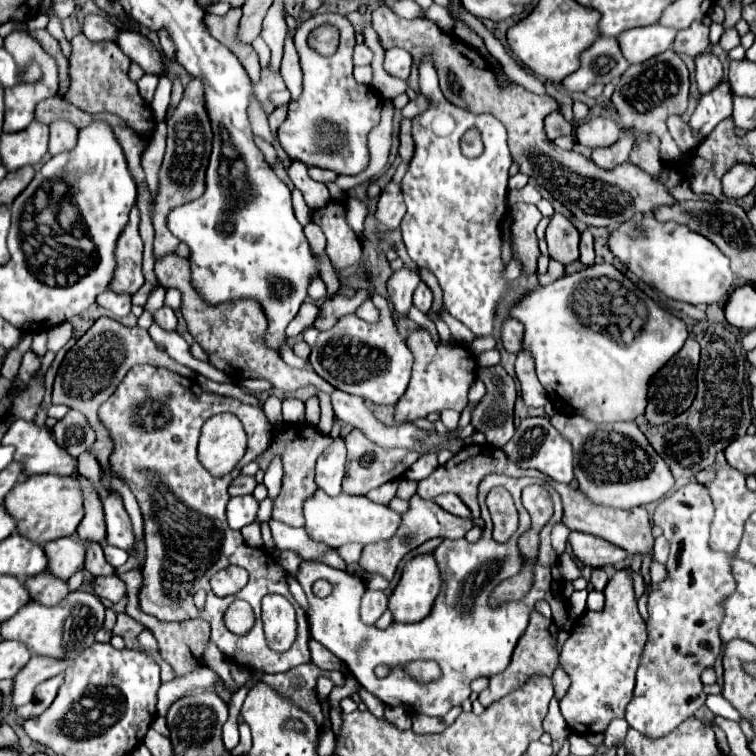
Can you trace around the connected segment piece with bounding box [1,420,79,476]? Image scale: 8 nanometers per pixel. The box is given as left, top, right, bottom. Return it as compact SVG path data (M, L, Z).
M15 420L1 440L15 446L15 460L25 464L25 476L33 474L61 474L71 476L79 460L57 446L53 434L29 420Z

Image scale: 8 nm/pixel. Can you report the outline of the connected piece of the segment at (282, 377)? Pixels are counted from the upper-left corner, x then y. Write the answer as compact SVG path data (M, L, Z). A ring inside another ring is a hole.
M165 256L165 260L155 262L155 274L161 282L163 288L179 288L183 292L183 318L187 322L187 328L191 336L195 338L197 344L209 354L209 362L229 374L231 378L237 380L263 379L269 380L274 388L285 392L293 392L313 384L317 389L331 394L334 387L327 381L323 380L311 370L297 370L287 366L277 352L265 346L265 330L267 330L267 316L261 308L261 304L253 298L245 300L231 300L231 302L221 302L221 304L207 304L197 290L191 284L191 266L187 258L175 256Z

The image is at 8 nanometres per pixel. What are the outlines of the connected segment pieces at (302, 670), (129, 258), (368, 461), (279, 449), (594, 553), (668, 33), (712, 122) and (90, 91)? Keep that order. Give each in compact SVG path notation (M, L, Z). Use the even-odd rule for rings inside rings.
M301 664L289 672L283 674L265 674L263 682L269 684L271 688L277 688L283 696L289 696L291 700L301 700L301 708L313 710L313 718L321 728L327 728L327 720L321 714L321 706L317 702L317 680L325 676L329 678L335 686L345 684L345 676L341 672L325 672L317 668L315 664Z
M135 206L131 210L129 224L125 226L125 230L117 240L115 248L117 268L113 272L113 280L109 282L107 290L133 296L143 284L141 258L143 258L143 240L139 236L139 210Z
M353 428L345 436L347 446L347 468L345 468L345 480L343 480L343 492L347 494L367 494L373 488L379 488L381 484L401 478L405 472L421 456L419 452L405 450L405 448L381 448L379 444L373 444L361 430Z
M299 422L299 424L279 424L277 428L271 430L271 444L269 448L259 455L255 460L259 463L259 467L264 472L269 466L269 462L273 458L281 458L283 462L283 490L279 494L279 498L273 504L273 518L293 526L293 528L303 528L305 526L305 518L303 518L303 504L307 498L311 498L317 492L315 480L313 480L313 468L317 458L327 450L327 446L333 440L329 436L323 436L315 426L311 426L309 422Z
M571 532L569 544L573 548L575 558L579 558L583 564L593 566L593 568L627 560L627 552L623 548L617 548L615 544L609 544L607 540L601 540L597 536Z
M651 24L645 28L631 28L629 32L621 32L621 36L617 40L623 50L623 56L631 64L641 64L641 62L669 50L675 40L675 34L677 34L675 28Z
M721 82L713 92L701 96L701 100L689 120L689 126L693 130L697 130L701 134L701 138L707 138L719 122L723 122L725 118L731 116L731 110L733 110L731 98L733 98L733 94L729 92L729 84Z
M73 38L71 46L73 46L69 68L71 84L69 90L65 92L65 100L69 100L73 106L89 114L99 112L117 114L137 134L151 138L155 126L153 112L151 106L141 98L137 84L129 80L131 60L117 48L115 42L91 42L87 38Z

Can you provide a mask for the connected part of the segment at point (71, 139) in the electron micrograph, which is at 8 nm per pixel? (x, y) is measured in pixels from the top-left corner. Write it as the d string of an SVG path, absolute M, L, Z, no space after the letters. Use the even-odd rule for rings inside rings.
M55 120L49 124L51 128L51 140L49 140L49 154L61 154L71 148L75 148L77 142L77 126L69 120Z

